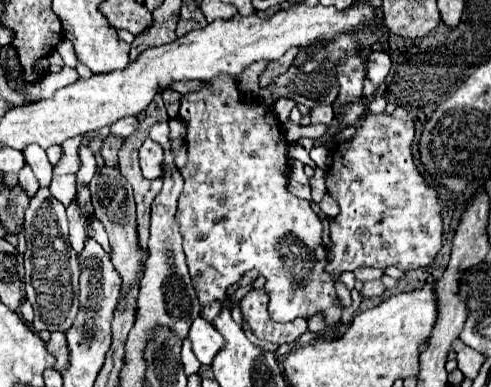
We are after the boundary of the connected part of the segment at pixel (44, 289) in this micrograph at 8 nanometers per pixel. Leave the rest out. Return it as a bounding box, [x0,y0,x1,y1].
[25,188,79,332]

